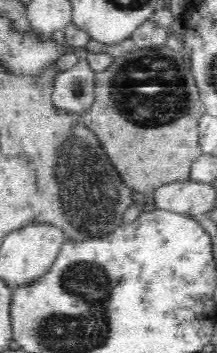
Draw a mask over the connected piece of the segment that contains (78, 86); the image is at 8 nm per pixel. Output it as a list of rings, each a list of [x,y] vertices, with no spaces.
[[[56,31],[51,36],[66,49],[66,52],[73,52],[78,57],[76,65],[62,72],[54,81],[54,93],[52,93],[54,107],[60,111],[82,115],[96,103],[95,73],[86,59],[88,51],[85,47],[68,44],[63,31]]]

